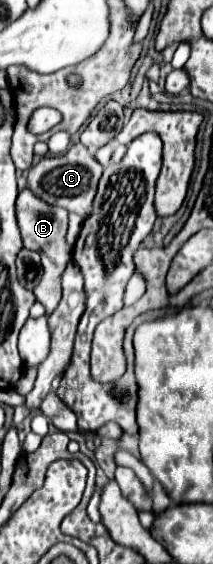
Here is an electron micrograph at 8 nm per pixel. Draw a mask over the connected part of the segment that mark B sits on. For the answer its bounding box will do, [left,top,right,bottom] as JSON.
[16,189,72,315]

